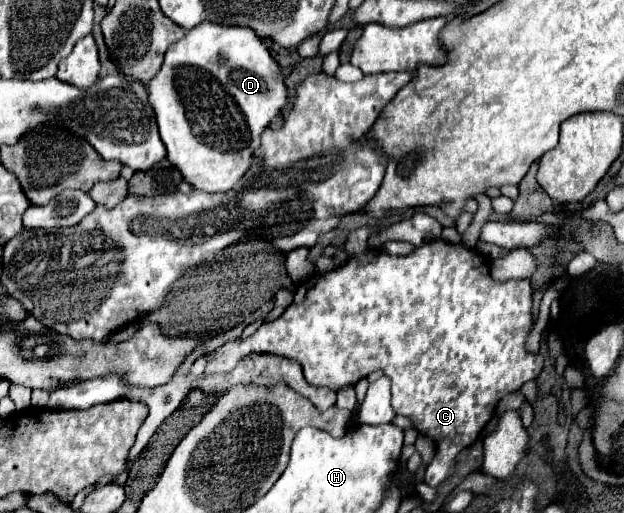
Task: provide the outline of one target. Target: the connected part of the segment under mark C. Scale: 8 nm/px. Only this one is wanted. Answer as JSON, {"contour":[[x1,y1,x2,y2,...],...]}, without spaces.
{"contour":[[432,240,426,242,422,246,418,246,412,254,408,256,392,256,388,252,382,250,366,250,358,256,348,258,346,264,320,274,320,276,312,276,310,280,306,280,296,292,294,292,294,302,284,310,284,314,280,318,276,318,274,322,264,322,250,338,238,342,226,342,224,346,220,346,216,350,216,356,208,362,206,372,228,372,232,370,244,356,252,354,252,352,266,352,266,354,276,354,276,356,286,356,286,358,294,358,302,368,304,368,304,378,308,384,312,386,322,386,322,388,330,388,330,390,340,390,344,386,352,386,358,380,366,378,370,372,374,370,384,370,386,376,390,376,392,380,392,406,396,410,396,414,404,414,412,420,414,428,424,434,430,436,436,442,436,456,430,462,430,466,426,468,426,478,424,482,430,486,438,486,440,482,444,482,450,474,452,474,452,464,454,458,458,456,460,450,464,450,466,446,470,446,482,432,482,428,492,420,494,416,494,408,498,404,498,400,502,400,506,394,516,392,522,388,522,384,526,384,528,380,534,380,544,364,544,358,540,354,528,354,524,350,524,342,526,336,532,328,532,286,530,280,506,280,506,282,498,282,490,276,490,260,482,258,480,252,476,250,468,250,462,244,450,244,446,240]]}

